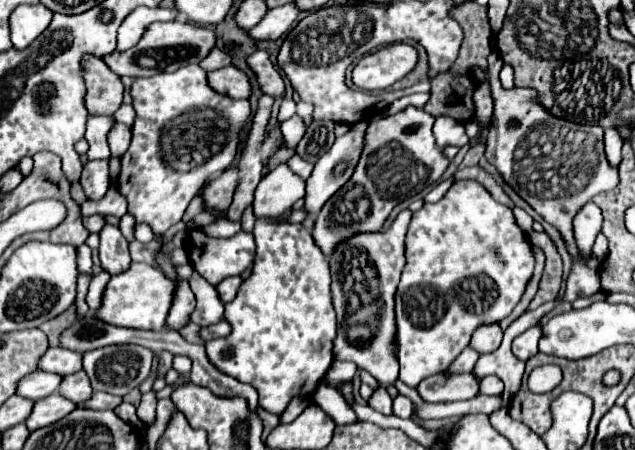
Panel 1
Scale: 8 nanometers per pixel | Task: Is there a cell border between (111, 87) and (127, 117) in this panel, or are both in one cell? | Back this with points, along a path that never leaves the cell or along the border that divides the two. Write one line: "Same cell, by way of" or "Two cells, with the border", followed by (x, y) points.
Two cells, with the border (113, 116), (113, 114), (120, 108), (123, 102), (124, 85), (122, 84), (121, 78)

